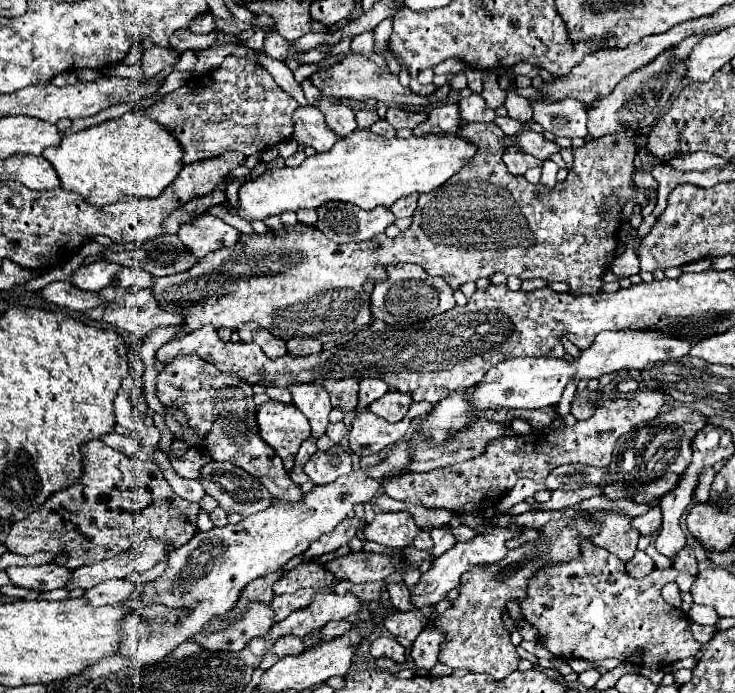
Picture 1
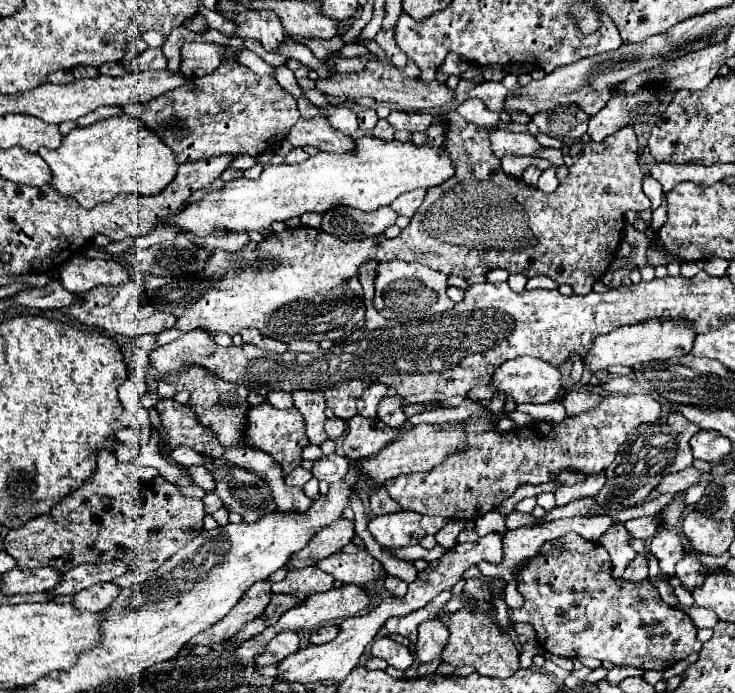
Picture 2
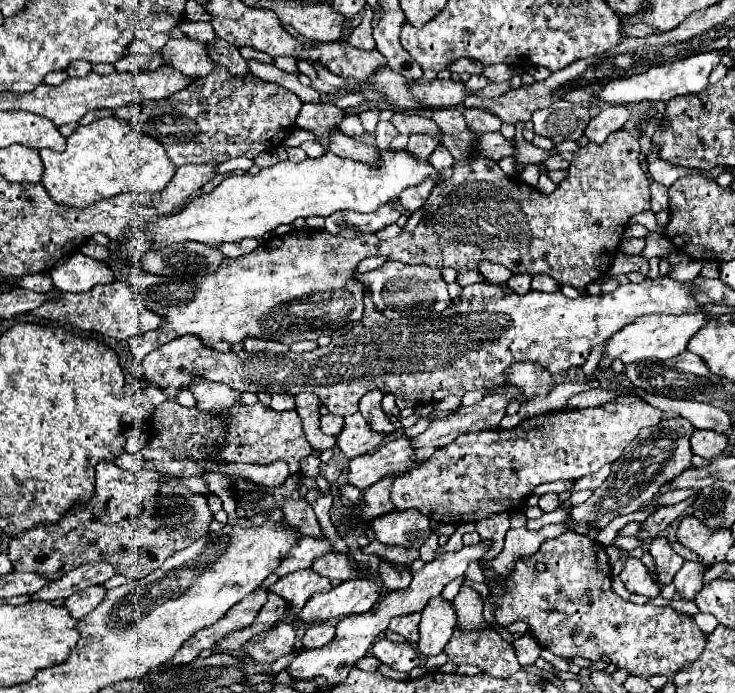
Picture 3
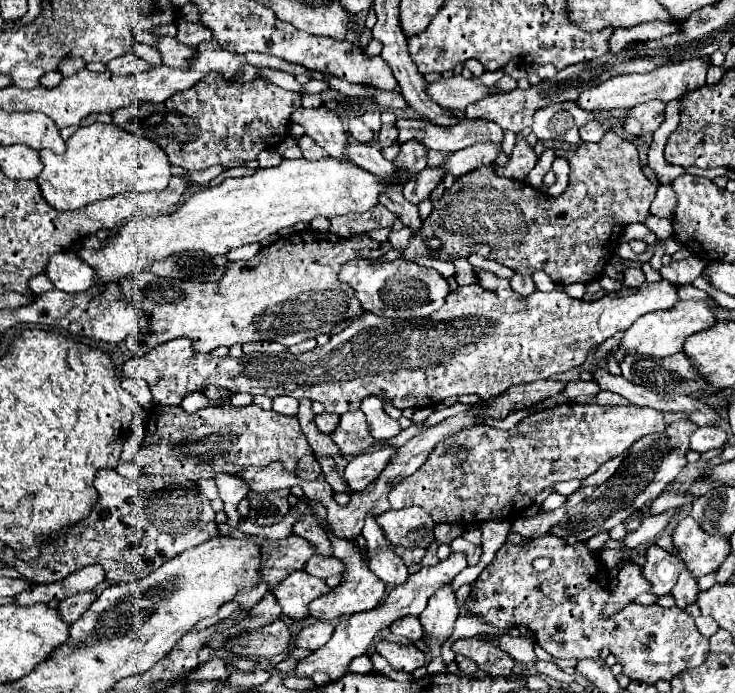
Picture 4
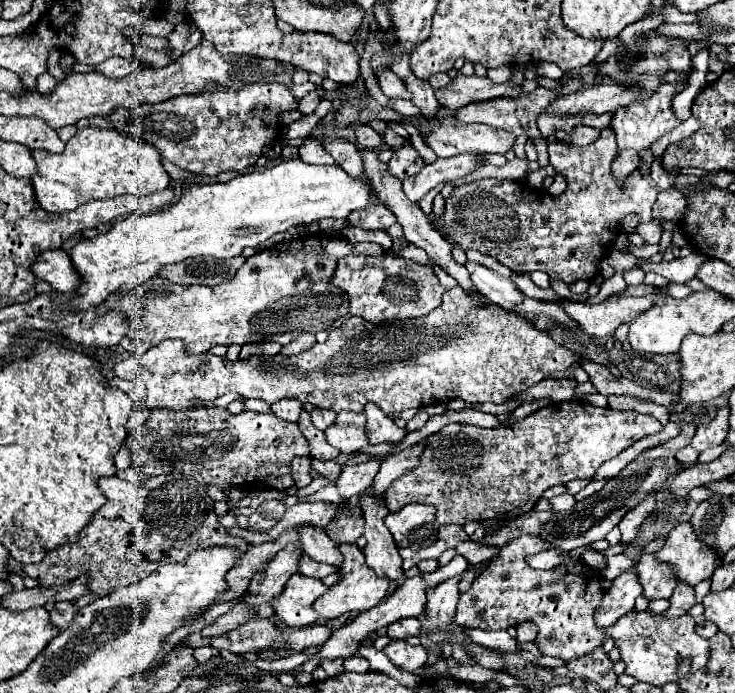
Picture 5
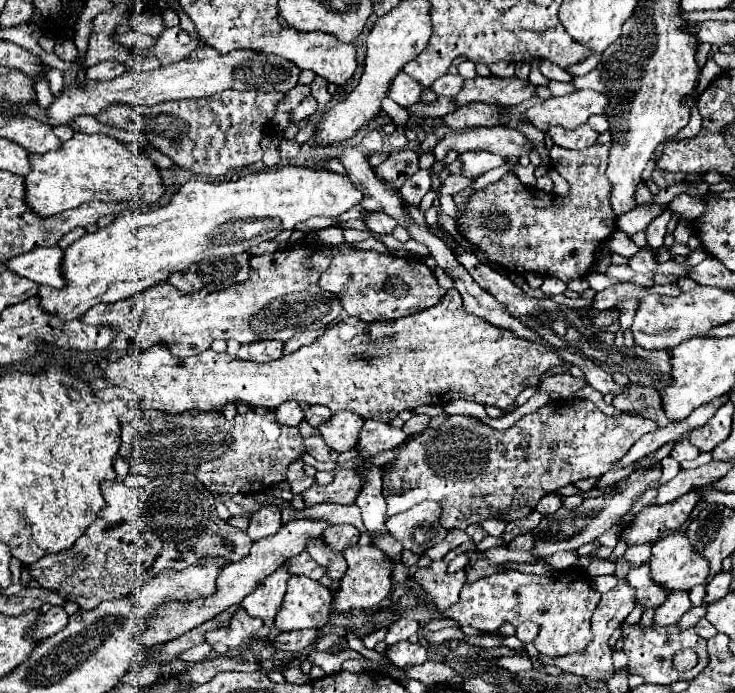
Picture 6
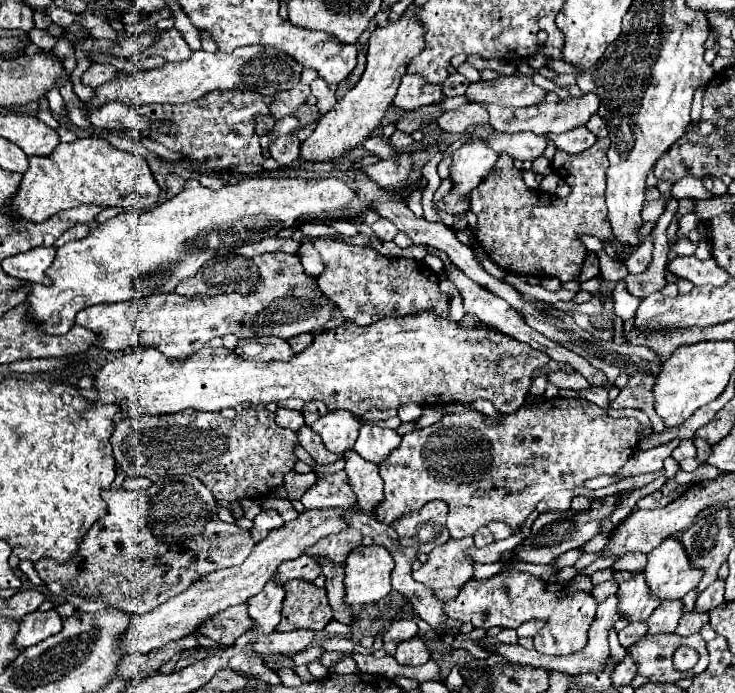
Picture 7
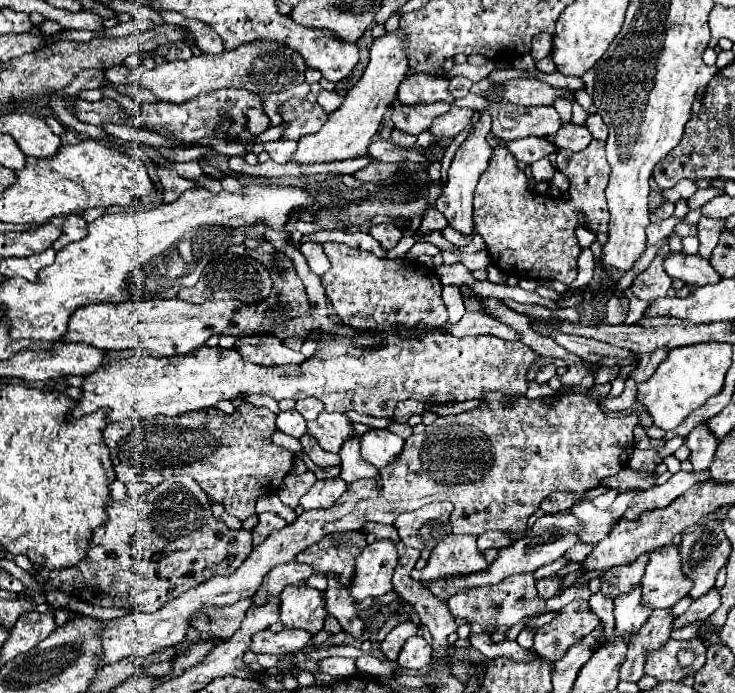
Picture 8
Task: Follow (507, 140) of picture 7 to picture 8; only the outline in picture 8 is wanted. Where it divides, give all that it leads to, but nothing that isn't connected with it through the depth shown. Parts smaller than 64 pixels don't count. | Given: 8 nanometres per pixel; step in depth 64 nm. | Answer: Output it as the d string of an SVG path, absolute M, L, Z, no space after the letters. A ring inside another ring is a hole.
M528 136L524 140L514 140L512 144L508 144L508 150L514 154L516 160L526 162L526 164L534 164L540 158L548 158L558 148L552 142L548 142L546 138Z

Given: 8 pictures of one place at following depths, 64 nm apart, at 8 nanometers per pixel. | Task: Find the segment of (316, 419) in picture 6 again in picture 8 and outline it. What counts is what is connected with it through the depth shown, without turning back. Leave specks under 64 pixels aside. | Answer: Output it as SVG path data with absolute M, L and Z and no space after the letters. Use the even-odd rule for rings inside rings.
M302 398L302 400L296 400L296 410L310 422L324 410L324 404L320 404L318 398Z

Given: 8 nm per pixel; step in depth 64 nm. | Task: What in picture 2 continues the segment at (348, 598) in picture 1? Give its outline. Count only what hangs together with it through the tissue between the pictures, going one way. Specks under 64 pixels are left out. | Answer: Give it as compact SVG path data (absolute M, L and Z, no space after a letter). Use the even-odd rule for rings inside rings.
M344 584L342 588L308 596L308 600L304 600L300 606L286 610L272 628L274 632L280 632L280 628L292 628L294 632L300 632L306 628L314 628L322 622L356 616L368 604L370 594L364 586Z

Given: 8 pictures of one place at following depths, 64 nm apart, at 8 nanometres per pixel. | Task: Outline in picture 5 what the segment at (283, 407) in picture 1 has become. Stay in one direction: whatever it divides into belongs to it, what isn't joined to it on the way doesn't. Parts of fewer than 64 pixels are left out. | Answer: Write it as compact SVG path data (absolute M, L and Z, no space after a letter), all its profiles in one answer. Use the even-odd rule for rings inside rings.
M194 408L194 410L152 410L148 420L140 426L136 426L134 430L128 432L128 440L126 440L126 446L130 448L130 454L132 454L132 466L148 476L160 476L160 474L184 474L184 476L194 476L196 480L200 480L200 484L208 486L216 486L220 490L230 490L230 488L252 488L252 486L258 486L258 482L266 476L284 476L284 474L290 474L290 462L292 458L296 456L310 456L308 452L308 442L304 440L302 432L298 430L298 424L288 424L280 418L276 418L272 412L270 414L258 414L258 412L240 412L236 416L228 414L226 408Z

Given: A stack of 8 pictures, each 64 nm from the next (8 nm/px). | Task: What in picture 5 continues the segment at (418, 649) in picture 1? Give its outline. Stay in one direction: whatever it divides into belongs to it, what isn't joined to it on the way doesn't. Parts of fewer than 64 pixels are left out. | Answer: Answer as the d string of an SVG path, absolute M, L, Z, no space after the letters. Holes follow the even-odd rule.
M452 576L448 580L442 580L436 588L428 588L428 612L426 618L438 626L450 626L452 616L456 614L458 604L458 582L462 576Z

